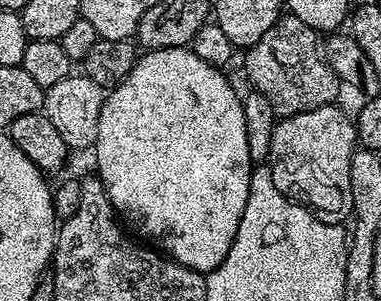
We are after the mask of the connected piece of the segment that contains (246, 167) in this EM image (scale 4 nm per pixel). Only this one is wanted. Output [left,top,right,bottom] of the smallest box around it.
[94,46,254,275]

